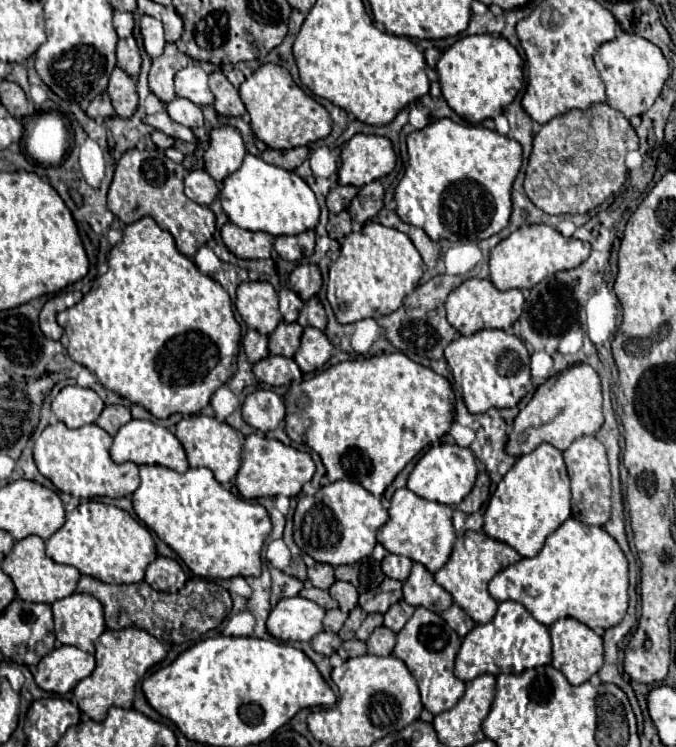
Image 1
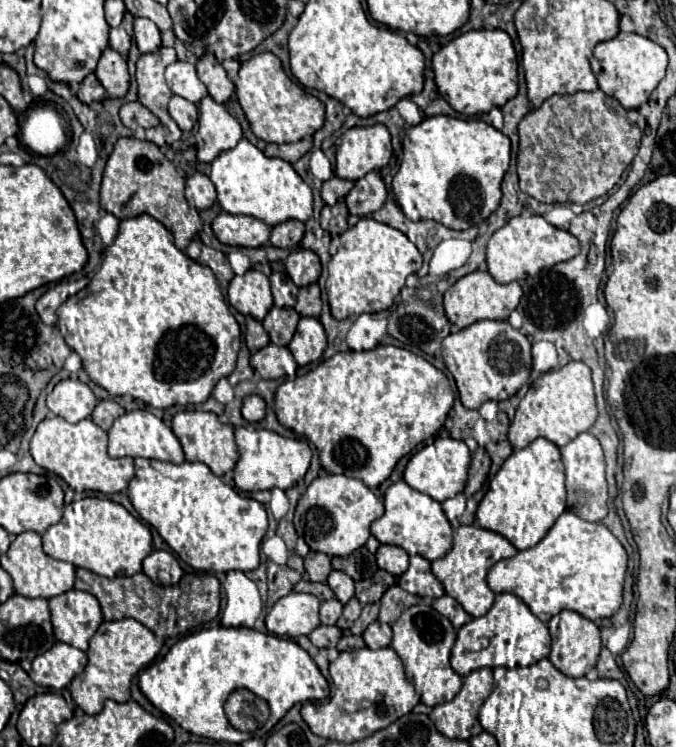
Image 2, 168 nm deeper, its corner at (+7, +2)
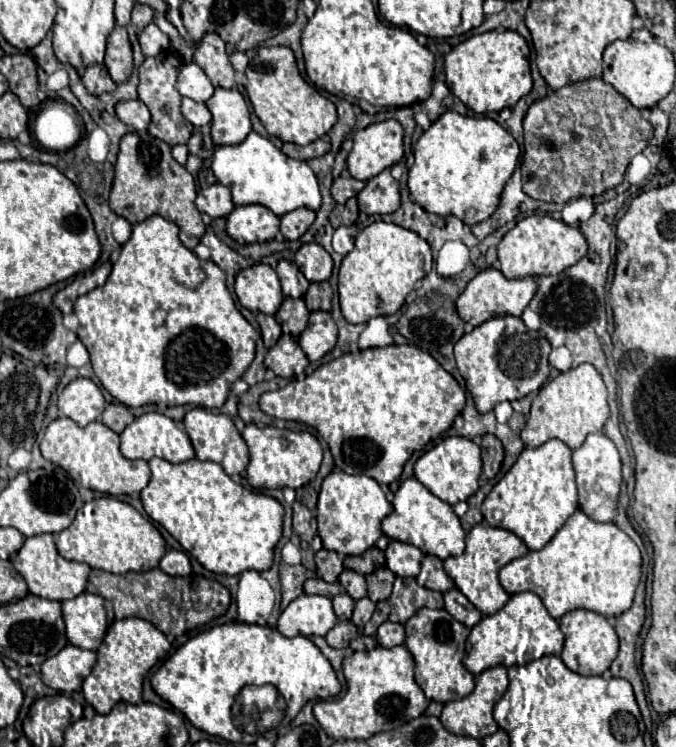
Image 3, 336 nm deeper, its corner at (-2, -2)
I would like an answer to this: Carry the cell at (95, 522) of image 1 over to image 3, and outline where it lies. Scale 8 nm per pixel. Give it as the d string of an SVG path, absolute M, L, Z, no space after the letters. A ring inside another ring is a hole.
M111 496L87 502L77 512L71 526L55 534L55 546L65 560L83 562L91 568L99 568L113 574L147 572L155 568L165 554L165 540L161 532L133 506Z

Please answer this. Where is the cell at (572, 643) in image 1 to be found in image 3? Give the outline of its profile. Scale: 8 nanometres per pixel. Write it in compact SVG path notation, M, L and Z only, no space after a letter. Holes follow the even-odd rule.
M573 610L559 620L559 626L561 626L561 632L565 634L561 660L569 670L583 676L599 676L605 670L609 670L611 662L617 656L619 640L613 626L609 626L609 622L601 614L595 614L589 610Z

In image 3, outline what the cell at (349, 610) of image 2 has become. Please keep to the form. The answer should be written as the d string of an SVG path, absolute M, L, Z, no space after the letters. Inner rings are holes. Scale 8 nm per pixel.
M361 598L361 600L357 600L355 610L353 610L353 618L351 618L353 624L355 624L357 628L363 628L363 626L371 620L373 610L375 610L375 604L373 604L369 598Z

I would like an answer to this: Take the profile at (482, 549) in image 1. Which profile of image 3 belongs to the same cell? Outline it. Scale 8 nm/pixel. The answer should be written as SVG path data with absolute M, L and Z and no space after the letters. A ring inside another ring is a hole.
M481 522L481 524L473 526L471 532L467 534L465 552L461 556L445 560L445 572L451 576L455 586L467 596L467 600L483 616L491 616L497 610L501 610L505 606L505 602L509 600L509 594L505 596L505 590L499 584L499 570L505 564L509 564L511 560L525 556L527 552L529 552L529 548L525 546L525 542L521 538L517 538L513 532L503 530L503 528L493 528L485 522Z

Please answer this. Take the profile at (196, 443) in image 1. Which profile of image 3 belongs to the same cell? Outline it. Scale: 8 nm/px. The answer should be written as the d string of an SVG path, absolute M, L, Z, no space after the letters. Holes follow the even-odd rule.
M193 408L185 414L183 426L185 426L185 432L189 434L189 438L193 442L193 448L195 448L195 454L199 460L209 460L209 462L221 464L225 474L229 474L229 476L237 476L247 468L247 464L249 464L247 444L241 438L239 430L235 428L235 424L229 416L205 412L205 408Z

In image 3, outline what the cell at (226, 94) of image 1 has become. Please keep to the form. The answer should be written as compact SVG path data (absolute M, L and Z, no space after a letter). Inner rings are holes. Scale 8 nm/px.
M209 34L195 48L193 60L203 68L207 78L217 88L235 88L235 70L229 64L225 42L217 34Z

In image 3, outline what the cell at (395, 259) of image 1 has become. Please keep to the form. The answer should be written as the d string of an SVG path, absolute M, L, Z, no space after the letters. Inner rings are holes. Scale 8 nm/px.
M373 222L355 238L355 248L343 258L338 274L341 312L347 322L361 324L375 316L389 316L401 310L415 282L425 278L433 266L431 248L415 232L391 222Z

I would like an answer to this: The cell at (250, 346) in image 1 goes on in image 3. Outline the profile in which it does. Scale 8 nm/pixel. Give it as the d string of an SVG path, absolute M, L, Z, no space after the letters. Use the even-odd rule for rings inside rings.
M257 314L257 324L261 328L261 338L265 348L271 348L273 344L277 344L279 336L281 336L281 326L277 324L275 316L267 316L267 314Z

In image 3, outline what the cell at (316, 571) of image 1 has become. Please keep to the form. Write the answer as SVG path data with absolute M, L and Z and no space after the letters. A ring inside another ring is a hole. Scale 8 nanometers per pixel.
M319 550L315 554L315 564L317 564L317 574L325 582L337 582L339 574L343 572L343 560L337 552L331 550Z

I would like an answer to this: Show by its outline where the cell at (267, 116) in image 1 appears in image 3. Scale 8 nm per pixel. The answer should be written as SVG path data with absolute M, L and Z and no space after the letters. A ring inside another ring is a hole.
M261 46L257 56L249 62L245 74L249 80L247 96L269 136L277 136L283 142L305 146L325 136L337 122L335 104L323 98L311 84L301 78L291 48Z

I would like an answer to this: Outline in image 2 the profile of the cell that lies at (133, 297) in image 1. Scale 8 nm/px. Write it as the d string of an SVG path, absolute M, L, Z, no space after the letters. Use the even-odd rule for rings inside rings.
M140 214L140 216L134 216L134 218L126 218L120 222L120 232L116 236L116 240L106 248L104 252L104 260L102 260L102 266L98 270L98 274L90 280L90 284L80 290L76 296L70 296L60 308L58 308L58 324L62 328L62 334L64 334L64 340L66 344L76 350L82 358L82 366L84 370L88 372L88 376L98 384L102 386L110 396L132 396L136 400L142 400L154 408L170 408L170 406L196 406L196 404L202 404L210 398L210 392L214 388L214 384L220 380L220 378L226 378L232 374L232 370L236 368L236 358L238 358L238 350L240 350L240 326L236 322L236 318L232 316L228 304L224 302L224 296L218 288L218 282L216 282L216 276L214 272L204 266L204 264L198 264L196 260L188 258L182 250L178 250L174 246L174 240L172 240L172 234L164 228L164 224L160 224L156 218L148 216L148 214Z

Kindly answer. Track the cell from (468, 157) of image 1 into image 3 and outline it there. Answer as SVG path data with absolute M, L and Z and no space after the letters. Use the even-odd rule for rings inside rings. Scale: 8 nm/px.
M445 112L421 134L415 148L415 164L409 170L407 186L415 202L439 216L457 216L473 226L491 218L497 210L505 182L519 160L519 144L491 118L471 118Z

